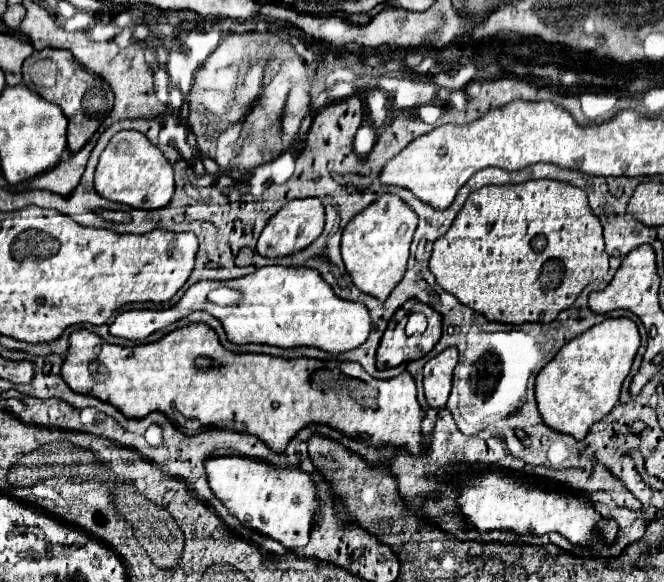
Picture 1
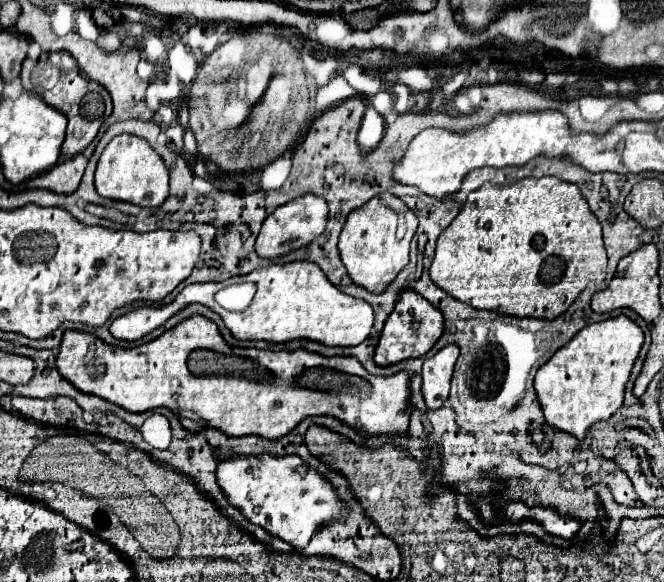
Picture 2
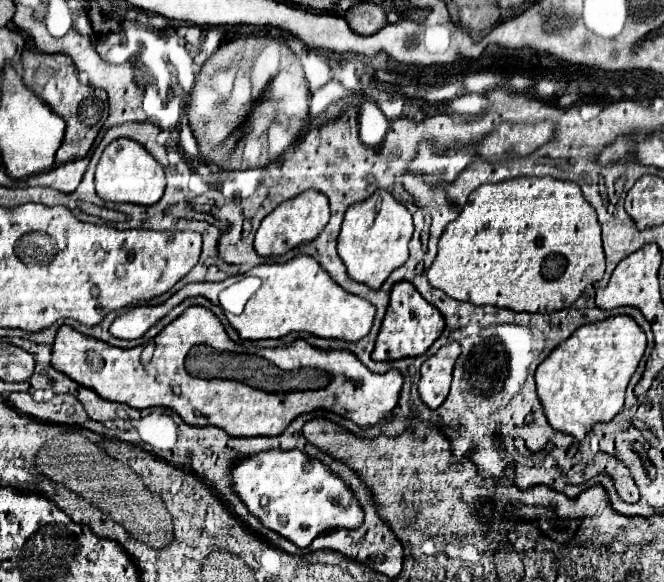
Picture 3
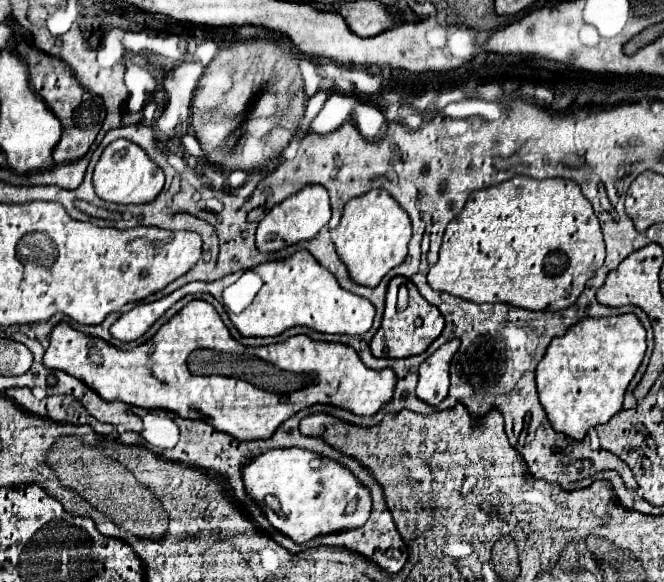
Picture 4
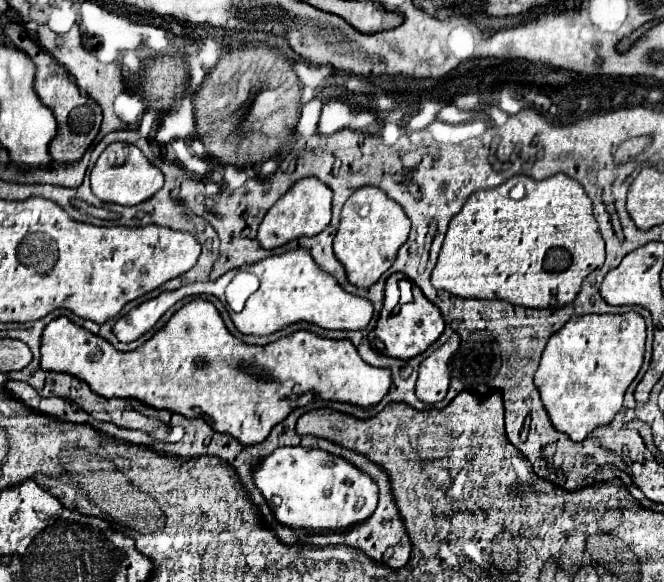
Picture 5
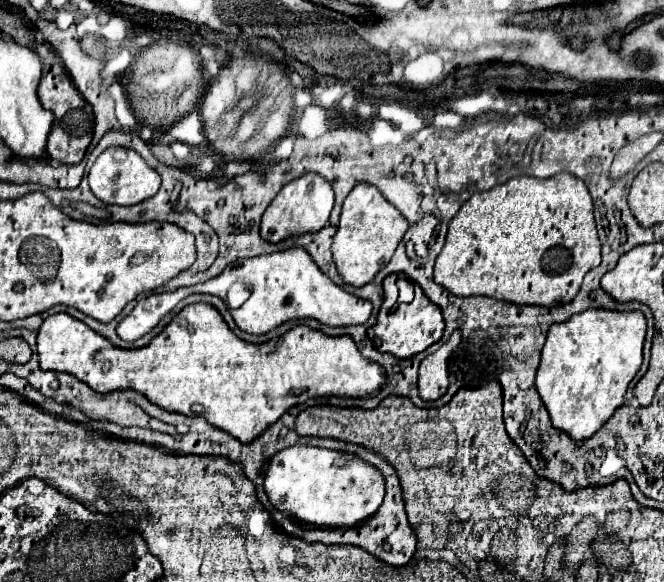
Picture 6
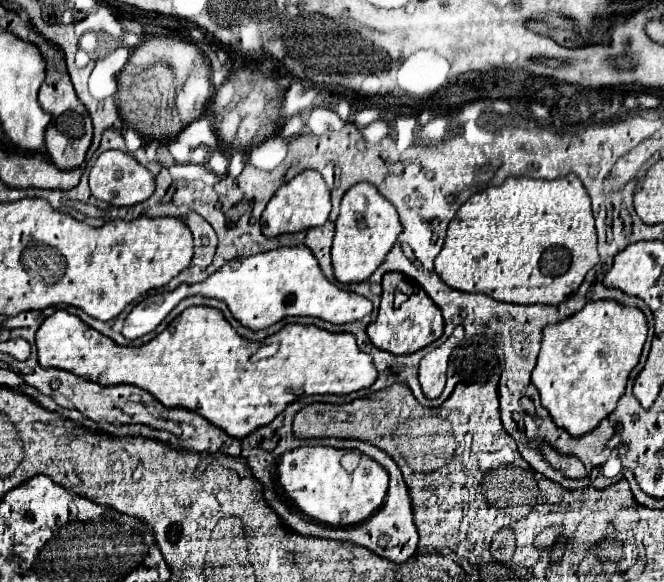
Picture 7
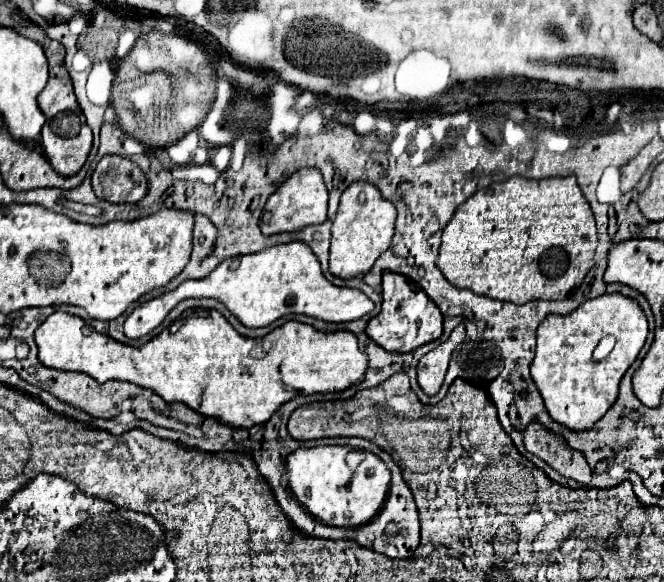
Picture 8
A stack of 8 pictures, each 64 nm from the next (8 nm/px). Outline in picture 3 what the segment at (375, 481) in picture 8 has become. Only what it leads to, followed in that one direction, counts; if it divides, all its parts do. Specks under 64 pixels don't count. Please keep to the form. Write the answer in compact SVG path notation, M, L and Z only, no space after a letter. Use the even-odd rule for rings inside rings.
M266 450L266 452L254 454L250 458L244 458L232 470L232 484L234 484L236 494L248 506L248 510L254 516L258 516L264 526L282 534L284 538L294 542L298 548L306 548L316 536L320 536L328 530L358 528L364 522L364 510L362 510L358 498L354 496L354 492L346 486L344 478L340 474L332 472L330 468L326 468L320 460L310 458L302 450L288 450L288 452L286 450ZM262 496L268 498L266 508L260 506Z

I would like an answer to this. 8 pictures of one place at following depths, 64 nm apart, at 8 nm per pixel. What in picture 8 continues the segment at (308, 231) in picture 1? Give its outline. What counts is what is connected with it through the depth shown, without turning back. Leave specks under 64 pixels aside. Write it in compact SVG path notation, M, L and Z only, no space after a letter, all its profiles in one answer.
M300 168L296 170L284 184L276 188L276 192L268 198L264 210L272 212L272 220L262 226L264 234L280 234L280 232L296 232L304 226L320 224L326 220L328 208L328 188L322 180L318 168Z

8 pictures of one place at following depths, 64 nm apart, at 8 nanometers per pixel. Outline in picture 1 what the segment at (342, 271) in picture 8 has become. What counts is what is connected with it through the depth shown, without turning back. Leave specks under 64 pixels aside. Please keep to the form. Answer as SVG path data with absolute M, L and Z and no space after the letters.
M382 194L376 202L358 212L348 222L342 232L340 250L344 266L352 276L352 282L362 292L378 300L386 300L386 296L392 292L392 288L400 282L400 276L404 274L416 226L418 218L414 210L394 194Z

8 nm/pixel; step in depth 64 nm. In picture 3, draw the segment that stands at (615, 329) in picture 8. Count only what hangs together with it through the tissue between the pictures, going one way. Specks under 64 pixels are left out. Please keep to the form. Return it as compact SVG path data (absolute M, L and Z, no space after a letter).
M612 316L600 322L584 324L580 330L574 330L570 338L560 342L548 358L536 368L536 388L542 402L544 414L550 426L558 432L570 434L576 440L584 440L584 434L598 422L610 422L618 412L624 410L624 392L636 372L646 350L646 334L636 324L632 316Z

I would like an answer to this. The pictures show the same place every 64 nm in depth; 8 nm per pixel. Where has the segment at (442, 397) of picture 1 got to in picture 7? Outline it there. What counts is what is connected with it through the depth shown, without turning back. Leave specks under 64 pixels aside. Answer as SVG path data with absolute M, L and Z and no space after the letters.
M456 326L452 336L438 346L436 350L428 352L420 360L420 386L424 390L426 398L438 398L444 390L446 384L446 368L448 368L448 358L454 350L454 346L464 338L464 326Z

